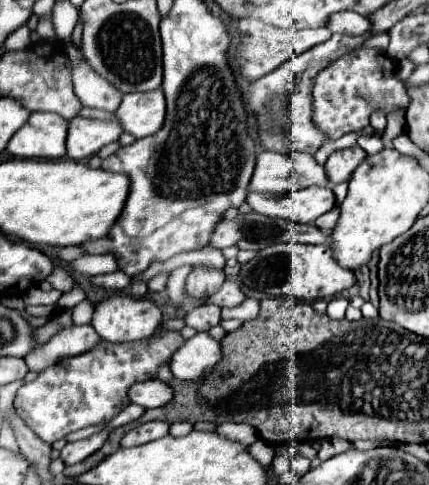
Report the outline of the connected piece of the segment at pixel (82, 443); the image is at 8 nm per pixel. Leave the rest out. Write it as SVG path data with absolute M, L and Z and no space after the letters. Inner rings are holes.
M104 430L100 434L94 434L92 438L78 440L78 442L68 442L60 450L60 458L64 460L64 464L78 464L78 462L82 462L84 458L88 458L90 454L94 454L104 444L104 440L108 438L108 432L110 430Z

